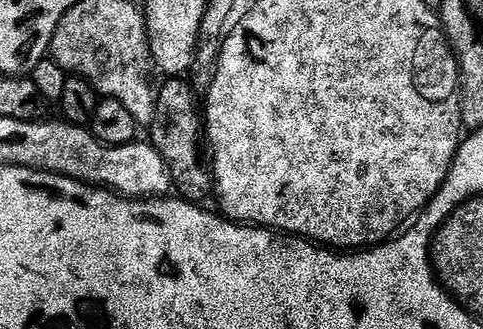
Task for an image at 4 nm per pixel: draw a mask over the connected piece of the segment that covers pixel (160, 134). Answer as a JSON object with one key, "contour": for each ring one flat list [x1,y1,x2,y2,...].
{"contour":[[170,77,165,80,166,84,162,88,157,88,157,106,162,108,157,112,154,123,148,128,149,142,157,149,160,157,164,159,164,165,168,167,168,173,174,182,173,190,177,192,181,198,187,203,195,205,205,204,205,199,211,198,212,192,215,190,214,181,211,172,202,164,202,151,204,155,204,119,201,114,198,115,194,111,189,111,188,108,194,103,194,95,190,92,190,87,186,84,187,80,182,77]]}

